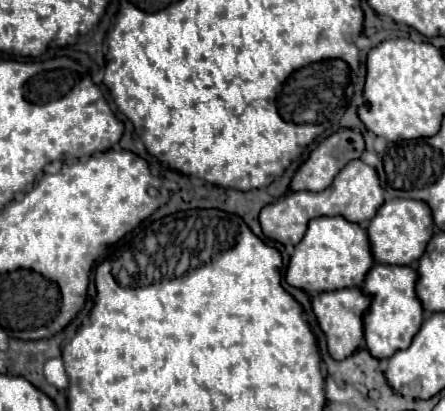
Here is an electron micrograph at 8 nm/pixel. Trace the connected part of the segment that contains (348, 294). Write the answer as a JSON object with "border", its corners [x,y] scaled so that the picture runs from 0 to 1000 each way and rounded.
{"border":[[[771,701],[748,710],[721,710],[699,725],[703,764],[717,783],[717,798],[726,803],[735,822],[735,856],[748,876],[775,876],[793,856],[802,856],[816,842],[816,788],[811,769],[829,749],[829,720],[816,720],[807,701]]]}

